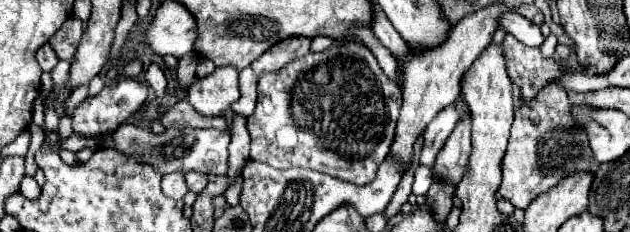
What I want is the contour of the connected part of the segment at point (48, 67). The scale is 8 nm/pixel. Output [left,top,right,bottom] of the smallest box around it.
[36,43,58,73]

